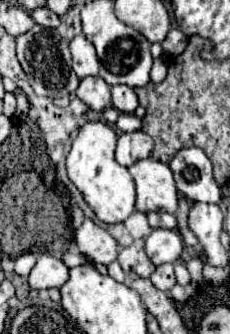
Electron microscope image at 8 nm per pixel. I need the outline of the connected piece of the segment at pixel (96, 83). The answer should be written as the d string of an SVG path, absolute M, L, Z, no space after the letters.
M101 76L83 78L75 94L95 112L103 112L111 106L111 86Z

